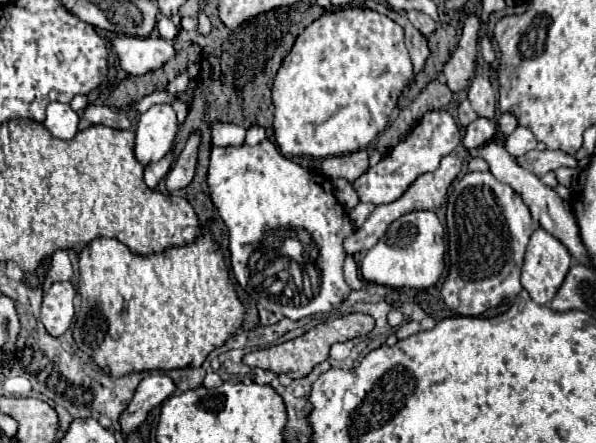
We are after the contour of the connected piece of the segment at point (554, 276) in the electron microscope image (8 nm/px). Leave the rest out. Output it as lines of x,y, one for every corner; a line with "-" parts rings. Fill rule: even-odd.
539,227
527,245
521,285
529,291
535,303
547,305
563,283
571,263
573,257
567,247
557,237

